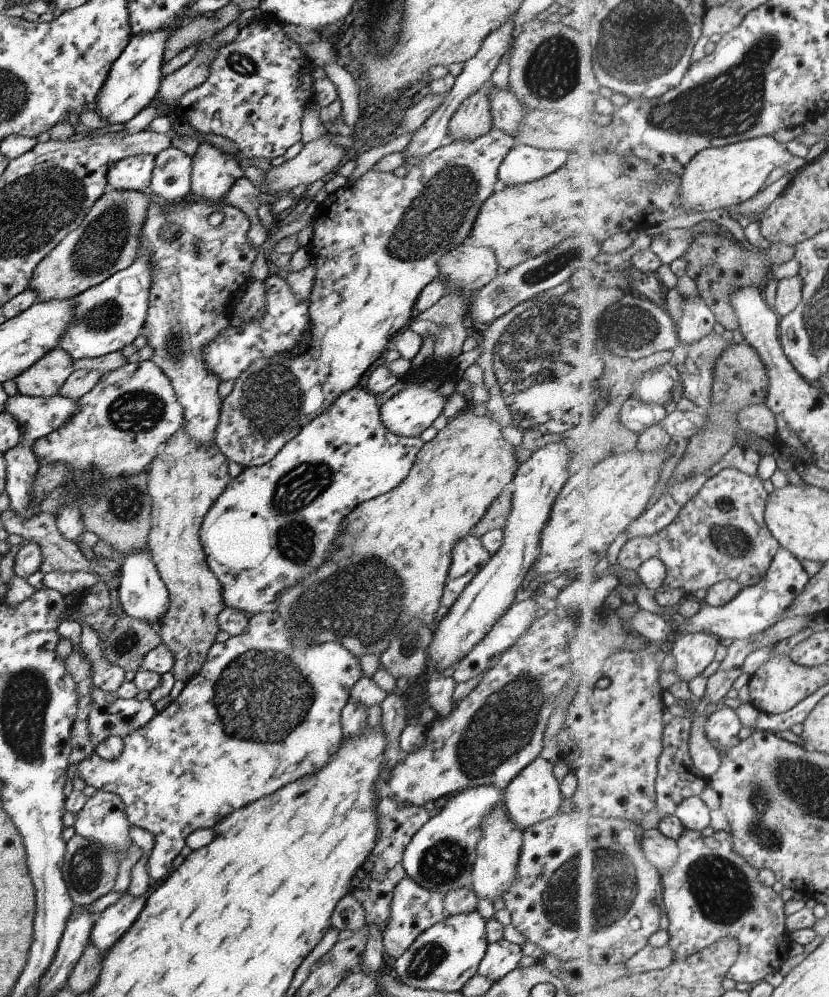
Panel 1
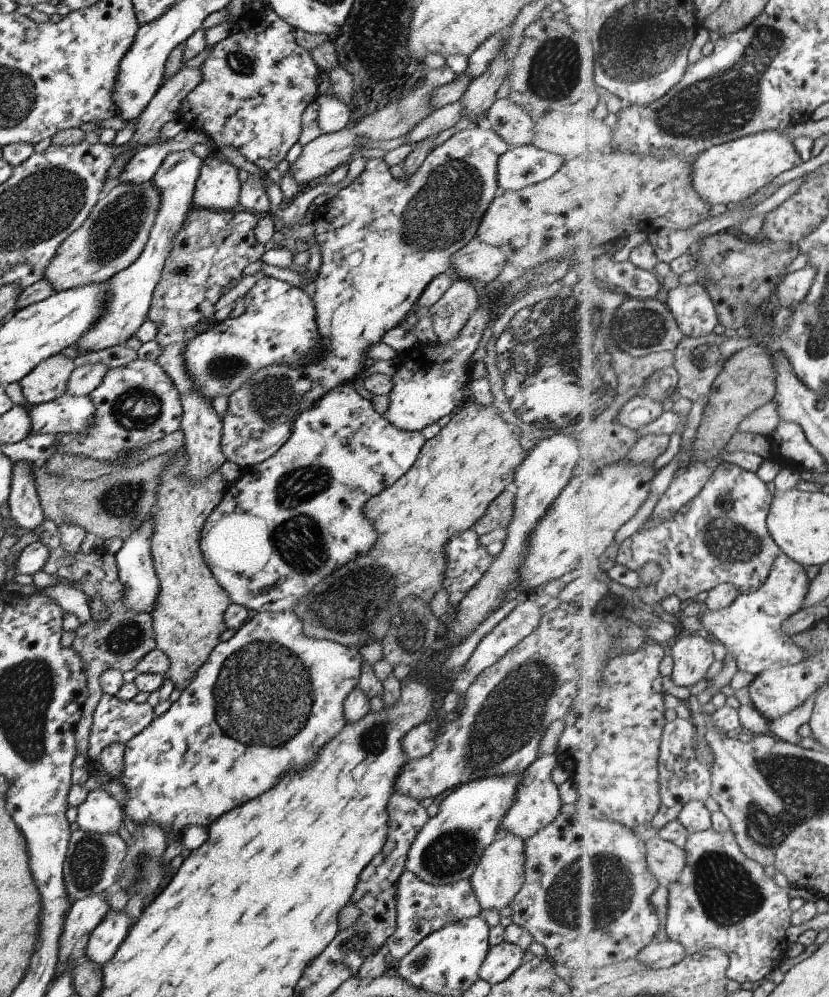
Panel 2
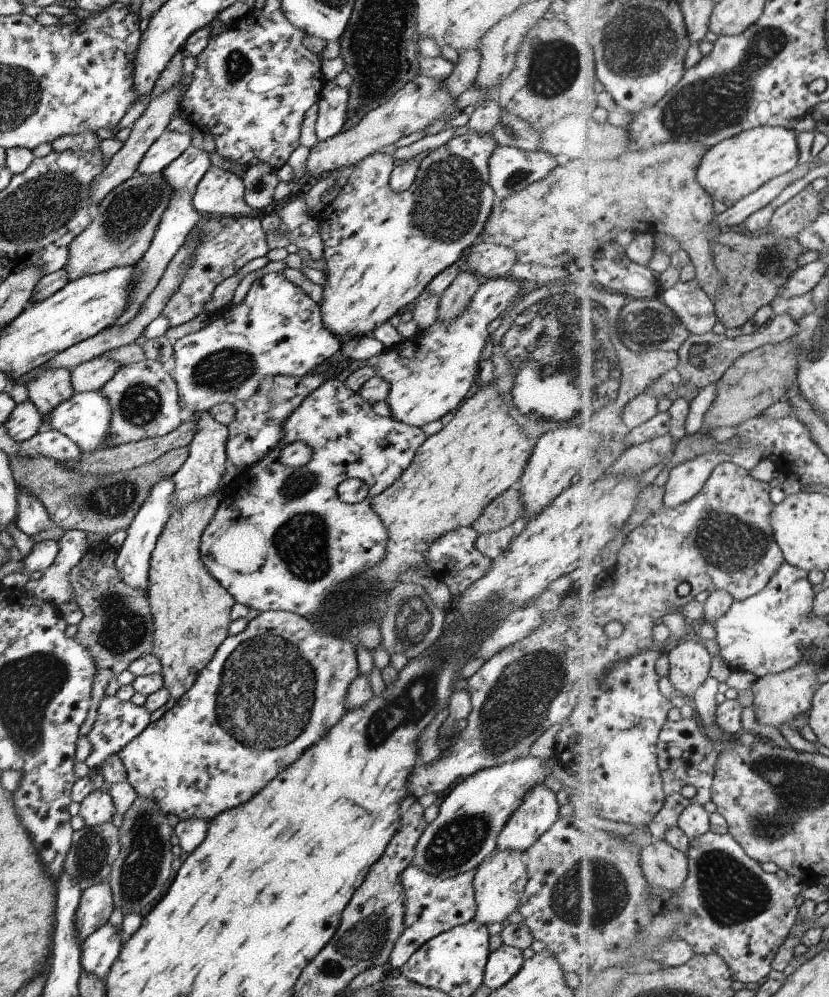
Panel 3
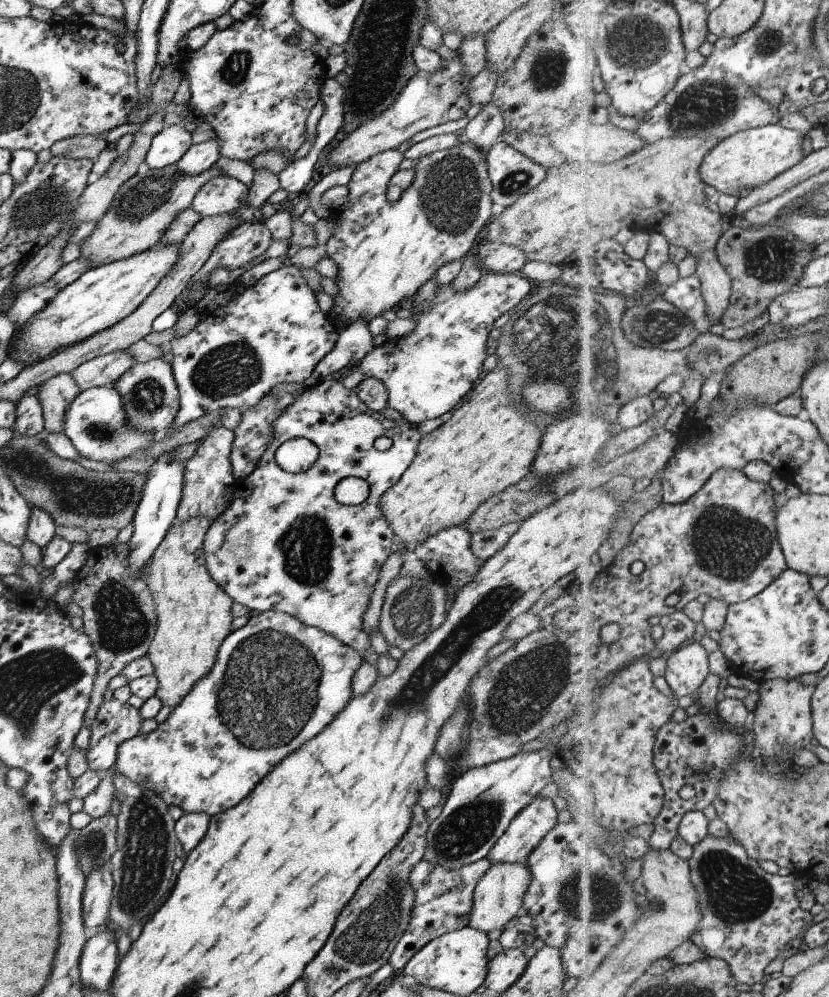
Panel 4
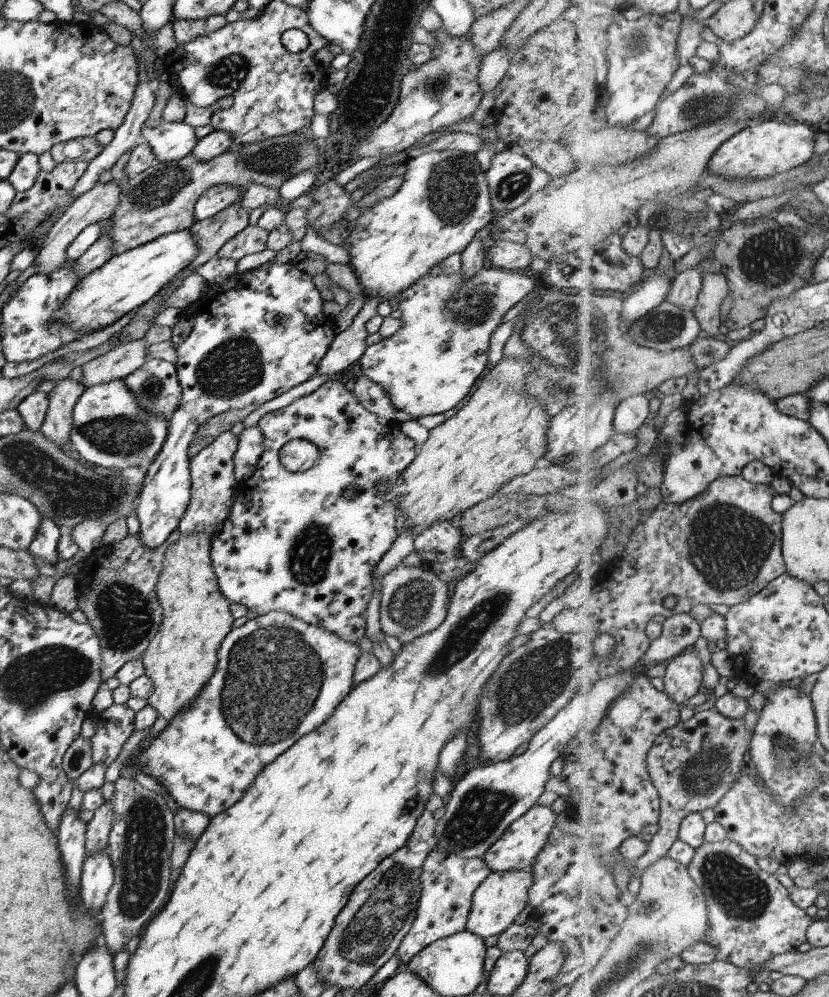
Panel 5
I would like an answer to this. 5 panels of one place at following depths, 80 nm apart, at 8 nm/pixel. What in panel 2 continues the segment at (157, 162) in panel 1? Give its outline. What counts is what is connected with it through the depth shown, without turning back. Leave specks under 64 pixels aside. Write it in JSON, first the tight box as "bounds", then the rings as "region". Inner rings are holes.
{"bounds":[71,150,202,353],"region":[[[191,150],[175,151],[166,154],[163,162],[156,168],[152,176],[152,185],[159,191],[160,205],[154,216],[154,223],[150,226],[148,239],[139,253],[137,260],[127,268],[117,271],[106,282],[106,301],[104,310],[98,319],[83,332],[71,347],[73,351],[80,349],[85,353],[100,351],[115,345],[123,345],[137,332],[137,328],[146,321],[150,300],[155,284],[160,277],[165,259],[168,257],[170,240],[180,227],[187,211],[192,206],[194,184],[202,160]]]}

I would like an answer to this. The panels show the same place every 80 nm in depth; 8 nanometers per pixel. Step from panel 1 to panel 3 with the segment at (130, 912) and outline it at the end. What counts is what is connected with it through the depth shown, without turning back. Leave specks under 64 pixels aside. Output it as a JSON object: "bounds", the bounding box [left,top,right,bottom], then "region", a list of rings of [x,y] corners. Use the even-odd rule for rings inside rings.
{"bounds":[80,923,120,980],"region":[[[105,923],[94,930],[80,944],[80,968],[104,980],[111,963],[117,958],[120,946],[119,928]]]}

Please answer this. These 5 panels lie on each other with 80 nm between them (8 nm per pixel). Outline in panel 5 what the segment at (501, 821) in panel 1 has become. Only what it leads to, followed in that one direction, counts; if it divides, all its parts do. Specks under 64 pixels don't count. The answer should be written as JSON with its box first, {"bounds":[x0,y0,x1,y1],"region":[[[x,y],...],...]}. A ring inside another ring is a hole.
{"bounds":[465,871,533,940],"region":[[[505,871],[490,873],[477,885],[470,898],[470,909],[465,923],[465,930],[480,936],[483,940],[487,936],[498,936],[527,905],[527,891],[533,882],[529,871]]]}

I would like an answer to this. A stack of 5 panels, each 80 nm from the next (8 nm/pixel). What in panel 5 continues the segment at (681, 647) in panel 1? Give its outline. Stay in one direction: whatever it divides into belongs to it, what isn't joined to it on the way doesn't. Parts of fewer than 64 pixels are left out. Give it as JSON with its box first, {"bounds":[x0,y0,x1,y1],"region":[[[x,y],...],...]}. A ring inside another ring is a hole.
{"bounds":[663,649,705,705],"region":[[[693,649],[683,651],[667,663],[663,682],[665,692],[680,705],[704,691],[705,657]]]}

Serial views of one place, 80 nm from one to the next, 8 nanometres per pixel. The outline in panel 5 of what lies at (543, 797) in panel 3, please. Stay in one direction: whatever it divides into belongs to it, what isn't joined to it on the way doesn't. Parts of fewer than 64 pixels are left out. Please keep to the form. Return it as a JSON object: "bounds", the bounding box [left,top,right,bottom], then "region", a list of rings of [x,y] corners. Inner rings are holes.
{"bounds":[482,803,555,871],"region":[[[535,803],[527,812],[516,818],[503,834],[485,851],[482,859],[491,871],[529,871],[536,854],[547,838],[555,831],[555,813],[551,807]]]}

